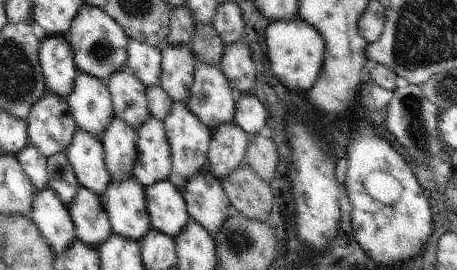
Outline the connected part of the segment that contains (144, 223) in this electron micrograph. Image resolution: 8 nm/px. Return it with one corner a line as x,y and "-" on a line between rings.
136,177
110,181
103,200
112,230
124,239
140,242
152,228
145,187

